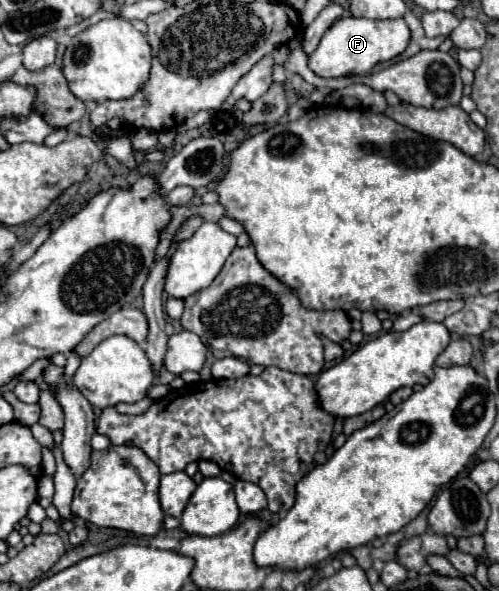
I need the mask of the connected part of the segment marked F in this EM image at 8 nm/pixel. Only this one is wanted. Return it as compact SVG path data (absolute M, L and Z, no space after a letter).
M343 17L333 23L313 55L309 55L309 69L325 79L349 77L349 75L365 75L377 63L395 59L401 55L411 39L411 31L405 19L387 19L387 21L373 21L373 19L357 19L357 17Z

